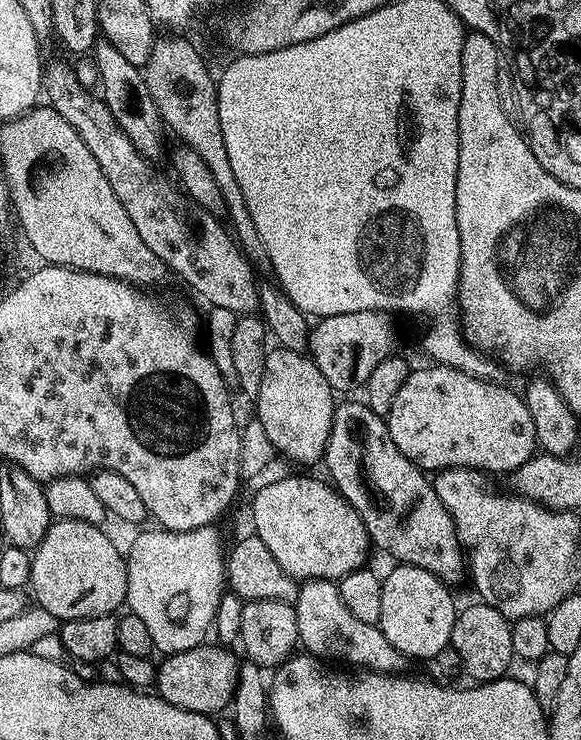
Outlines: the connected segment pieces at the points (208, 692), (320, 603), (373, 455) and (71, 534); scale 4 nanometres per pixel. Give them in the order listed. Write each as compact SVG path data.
M205 642L190 650L165 655L161 660L164 661L159 661L156 669L154 688L166 702L203 716L212 716L223 708L225 711L231 705L240 677L240 664L234 653Z
M306 580L300 584L298 598L294 605L298 622L299 643L305 653L325 662L341 660L344 666L359 666L369 672L391 672L400 674L405 671L406 658L382 634L375 624L361 622L346 610L340 597L340 586L334 580Z
M364 402L337 403L322 464L328 467L336 491L362 518L375 547L377 544L389 552L393 561L434 574L444 584L465 583L466 553L454 522L446 506L442 506L432 480L394 446L385 417L374 414Z
M53 519L52 524L46 530L46 538L42 538L42 542L31 553L31 595L34 600L34 595L36 595L35 603L50 614L54 614L57 621L110 616L119 613L122 605L127 601L128 565L126 556L123 551L119 552L116 549L115 542L103 532L104 530L101 525L91 524L90 522Z

